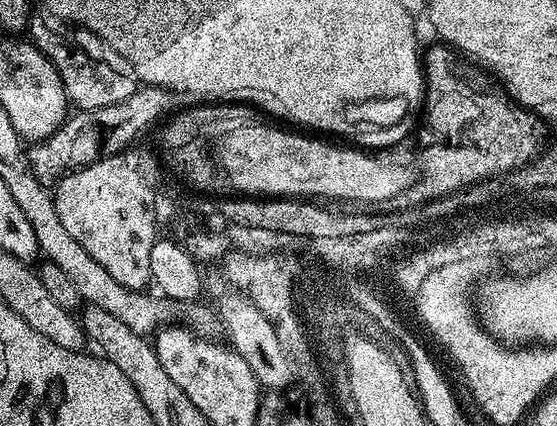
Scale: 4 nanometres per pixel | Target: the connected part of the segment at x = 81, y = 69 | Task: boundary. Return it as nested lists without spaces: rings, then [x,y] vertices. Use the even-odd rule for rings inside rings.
[[[33,17],[29,21],[29,37],[43,54],[51,60],[59,75],[62,76],[64,87],[68,93],[68,101],[80,110],[94,110],[100,106],[112,105],[115,102],[126,101],[130,95],[138,90],[137,83],[131,75],[104,66],[82,52],[72,52],[71,48],[44,21]]]

